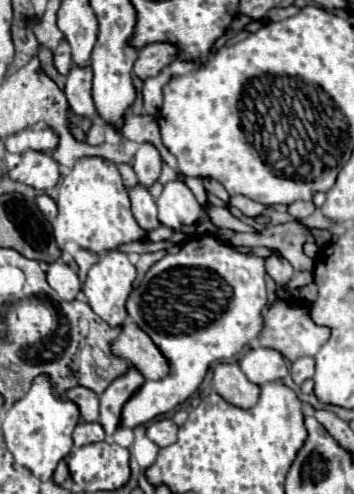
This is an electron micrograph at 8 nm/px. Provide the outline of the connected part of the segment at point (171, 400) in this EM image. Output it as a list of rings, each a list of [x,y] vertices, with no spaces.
[[[211,233],[191,237],[177,253],[167,253],[147,271],[141,285],[127,299],[127,313],[153,339],[153,343],[165,355],[171,371],[161,381],[145,381],[143,387],[125,403],[121,415],[123,427],[137,427],[147,423],[189,399],[199,389],[211,363],[241,353],[243,347],[261,333],[265,323],[263,309],[267,307],[265,275],[265,257],[241,253]]]

